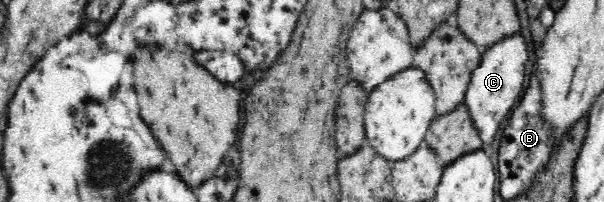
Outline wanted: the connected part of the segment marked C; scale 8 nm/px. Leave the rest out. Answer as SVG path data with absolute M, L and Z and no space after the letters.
M521 31L511 33L510 37L502 37L502 41L496 41L481 53L480 65L472 72L464 102L483 143L492 143L496 139L496 131L514 109L516 99L522 95L522 85L526 77L524 65L528 63L528 59L528 45Z

